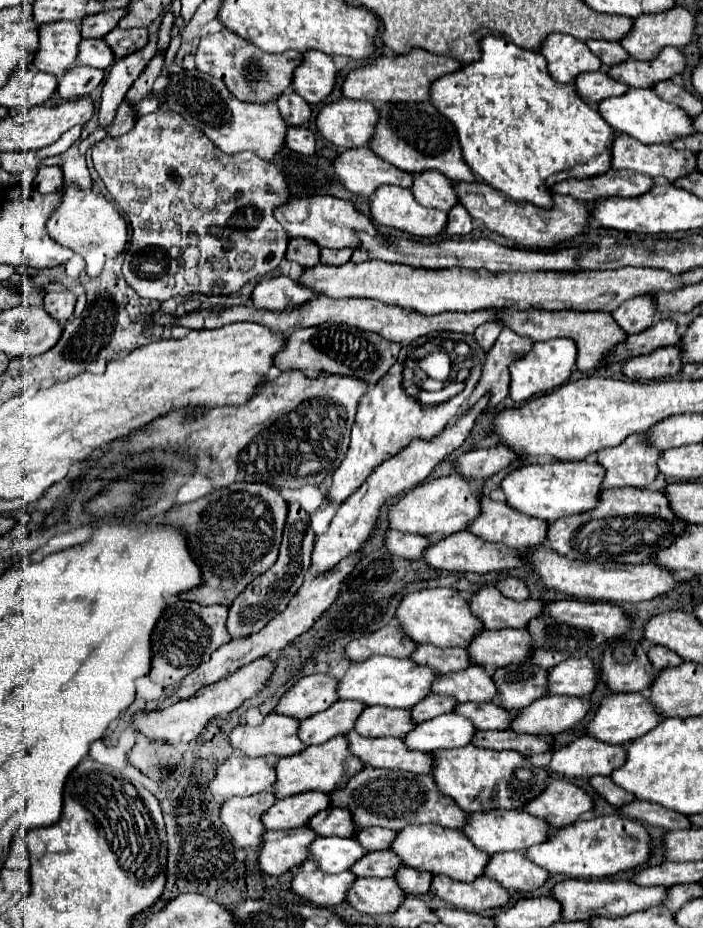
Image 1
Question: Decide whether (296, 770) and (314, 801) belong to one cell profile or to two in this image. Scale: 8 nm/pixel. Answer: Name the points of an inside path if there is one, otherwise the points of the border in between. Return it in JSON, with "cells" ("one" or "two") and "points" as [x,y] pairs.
{"cells":"two","points":[[277,800],[285,799],[286,797],[291,797],[292,795],[298,795],[298,793],[307,793],[308,791],[321,791],[329,794]]}

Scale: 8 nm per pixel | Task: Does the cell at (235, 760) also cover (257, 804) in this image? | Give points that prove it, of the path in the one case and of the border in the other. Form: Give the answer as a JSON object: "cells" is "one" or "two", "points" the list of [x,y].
{"cells":"two","points":[[222,803],[235,796],[257,795],[262,791],[272,790]]}

